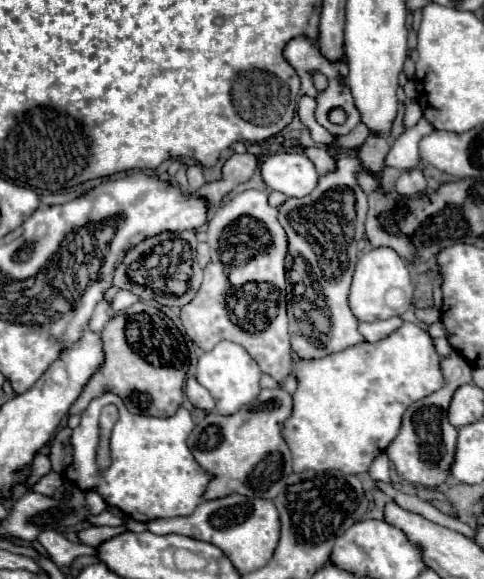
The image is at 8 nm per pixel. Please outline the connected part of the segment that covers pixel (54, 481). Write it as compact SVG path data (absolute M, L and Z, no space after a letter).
M48 473L48 475L40 477L40 479L34 483L32 491L42 493L42 495L54 495L54 491L56 491L60 485L62 485L62 475L58 475L58 473Z

